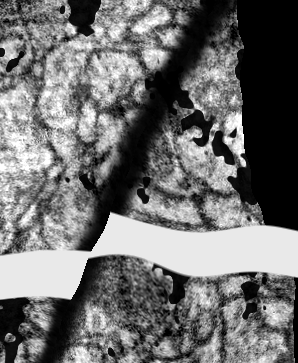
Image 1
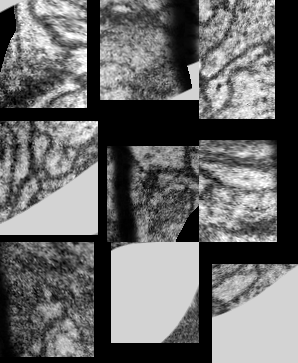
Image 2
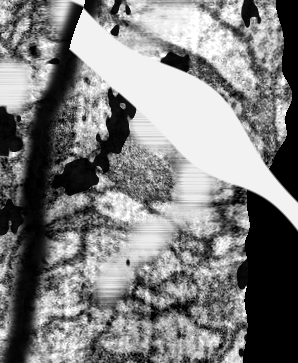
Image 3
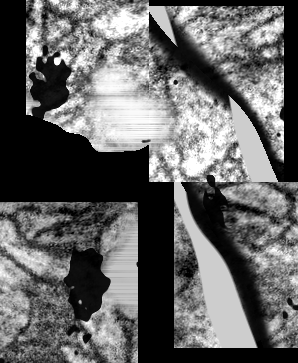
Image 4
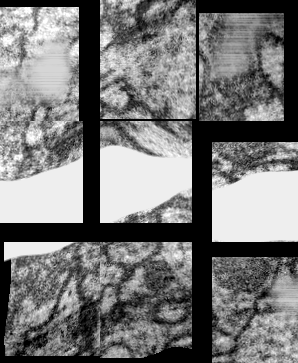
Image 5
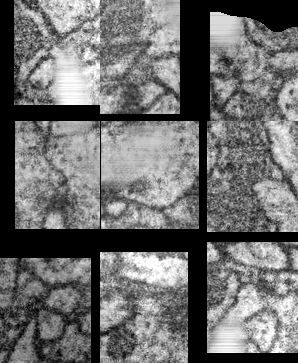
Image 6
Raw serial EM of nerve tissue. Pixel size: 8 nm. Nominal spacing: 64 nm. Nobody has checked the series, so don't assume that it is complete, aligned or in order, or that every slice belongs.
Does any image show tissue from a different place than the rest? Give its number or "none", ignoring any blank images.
none

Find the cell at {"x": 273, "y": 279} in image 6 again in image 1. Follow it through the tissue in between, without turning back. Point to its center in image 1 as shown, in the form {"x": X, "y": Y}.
{"x": 235, "y": 284}

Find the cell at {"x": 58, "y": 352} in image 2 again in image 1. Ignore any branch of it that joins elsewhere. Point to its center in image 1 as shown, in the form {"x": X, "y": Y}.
{"x": 203, "y": 154}

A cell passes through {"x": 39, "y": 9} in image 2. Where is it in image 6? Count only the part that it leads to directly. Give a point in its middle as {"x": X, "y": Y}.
{"x": 62, "y": 300}

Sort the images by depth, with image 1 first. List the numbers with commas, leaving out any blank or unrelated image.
1, 5, 6, 4, 3, 2

